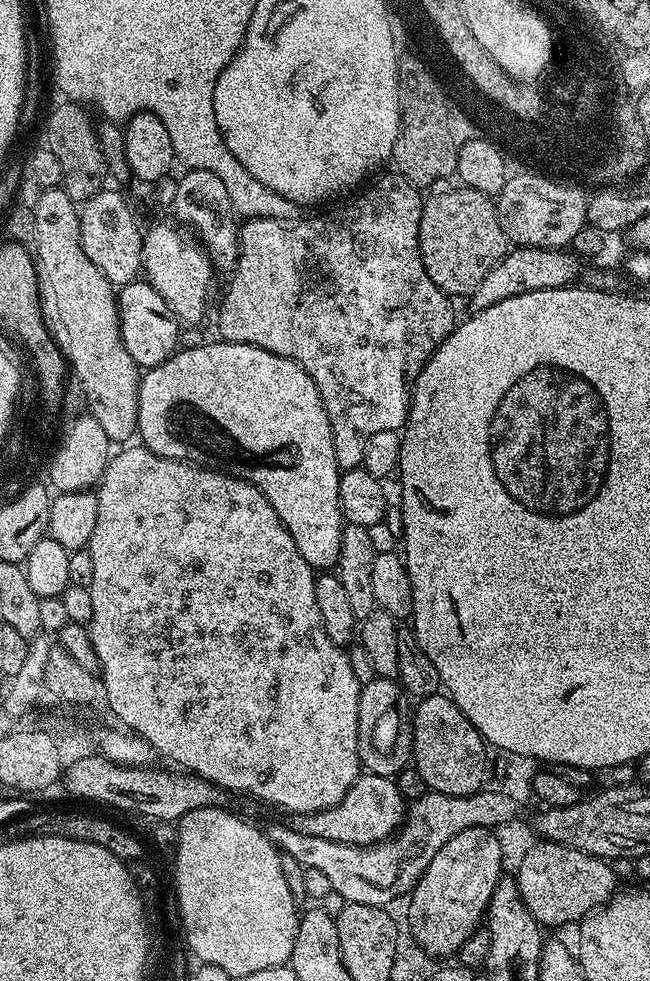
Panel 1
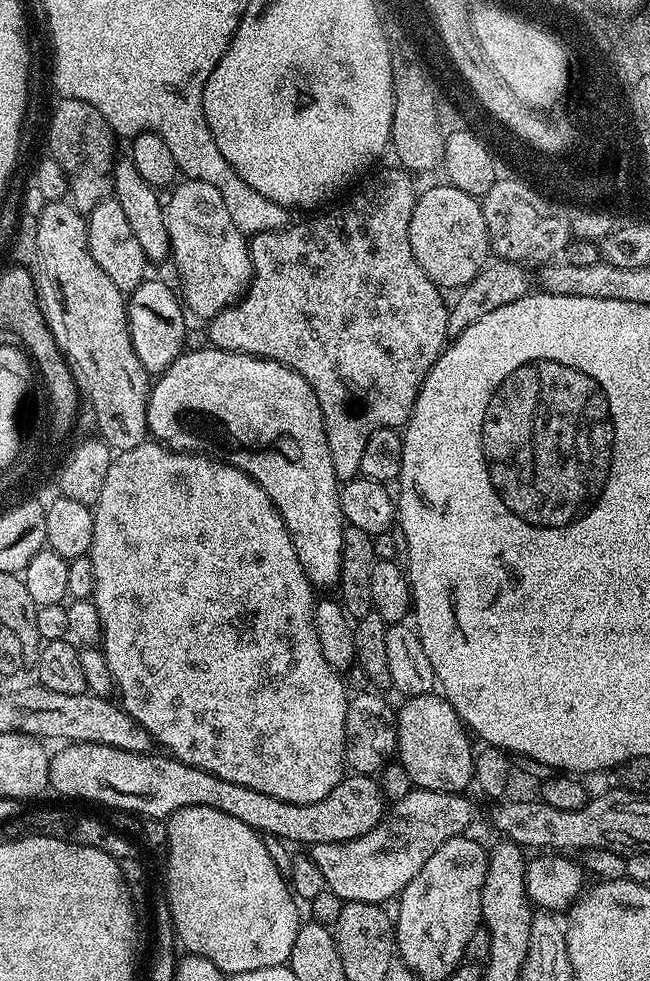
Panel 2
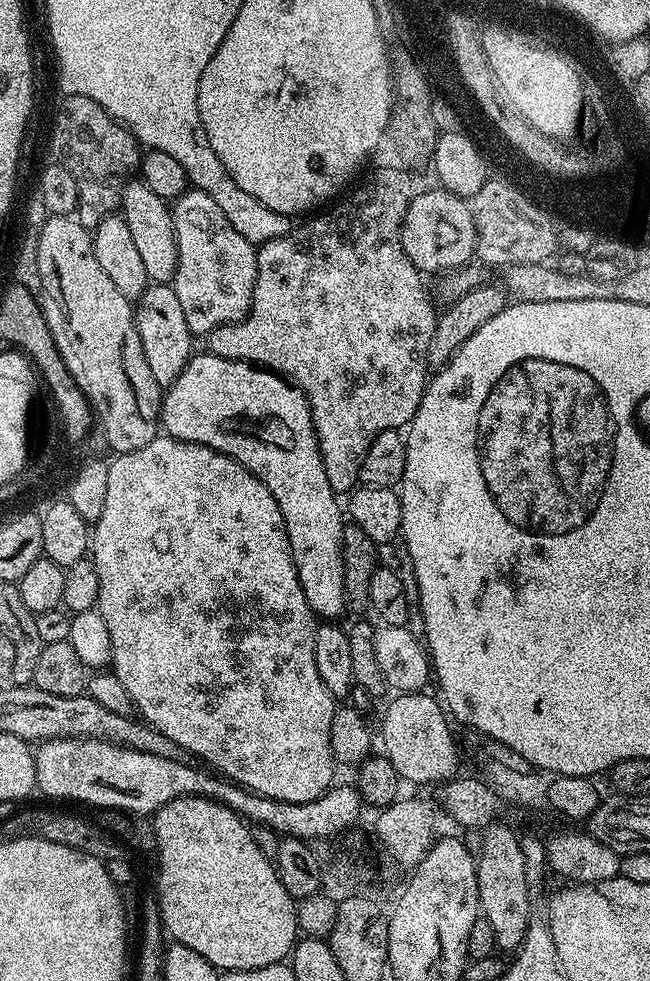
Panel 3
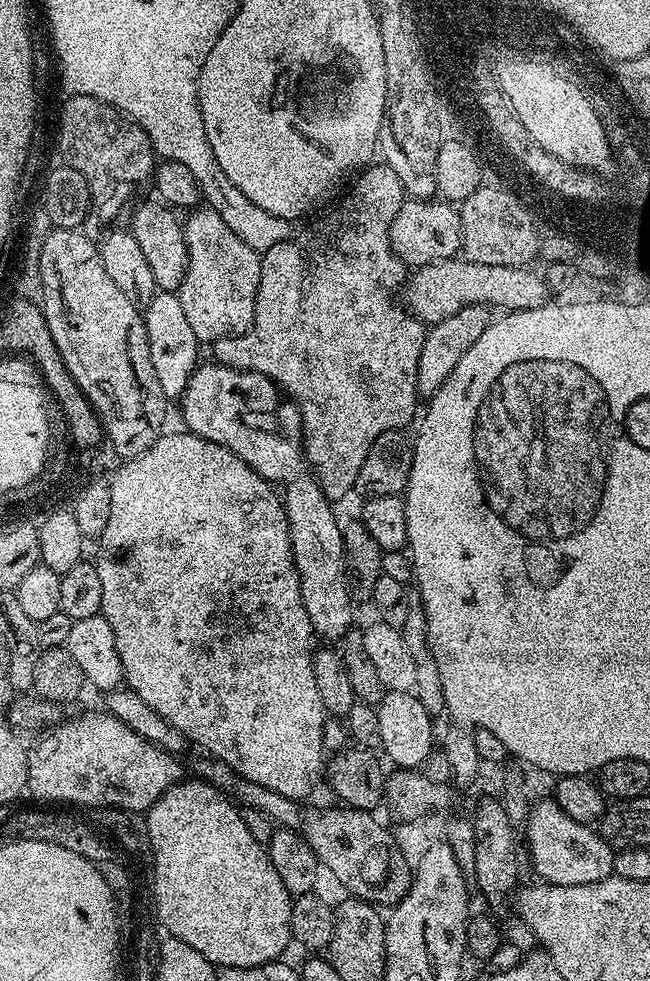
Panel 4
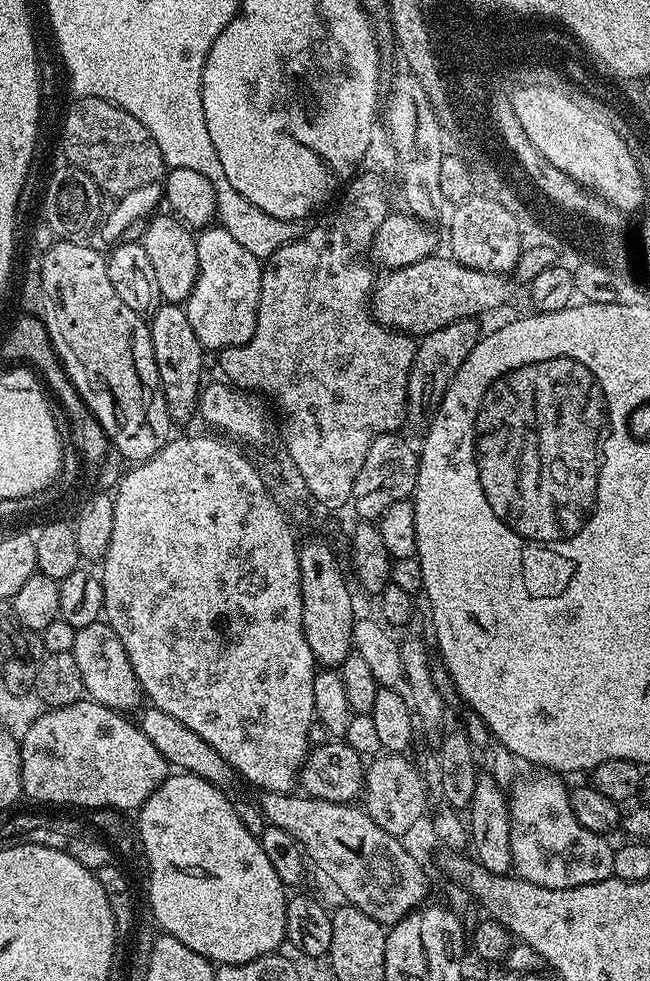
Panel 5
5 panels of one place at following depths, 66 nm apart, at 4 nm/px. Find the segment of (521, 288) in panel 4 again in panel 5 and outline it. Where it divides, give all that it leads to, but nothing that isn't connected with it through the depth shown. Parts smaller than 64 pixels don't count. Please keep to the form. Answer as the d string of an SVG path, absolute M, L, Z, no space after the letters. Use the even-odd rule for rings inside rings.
M433 254L422 258L422 262L414 262L414 266L393 268L372 289L370 307L379 324L386 328L395 328L398 332L407 332L413 338L430 334L434 330L442 330L442 326L450 326L450 322L480 318L483 312L492 312L512 300L513 281L498 273L484 273L482 270L468 269L447 255Z

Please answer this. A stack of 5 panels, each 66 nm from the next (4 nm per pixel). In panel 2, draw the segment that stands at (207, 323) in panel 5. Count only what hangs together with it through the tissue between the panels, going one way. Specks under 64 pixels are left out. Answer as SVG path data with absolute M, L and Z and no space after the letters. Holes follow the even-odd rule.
M184 178L171 189L171 192L172 197L164 204L164 221L172 247L171 261L176 262L181 274L184 275L182 303L191 315L193 312L194 315L201 316L201 321L207 322L236 303L248 289L248 284L252 280L250 240L238 230L238 226L234 226L230 213L226 210L226 202L222 202L222 194L214 186L210 186L210 182Z

